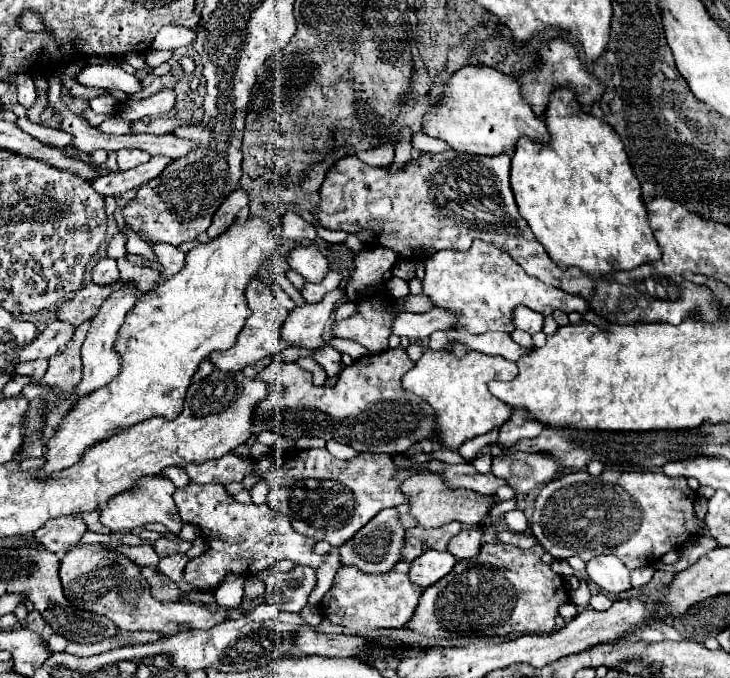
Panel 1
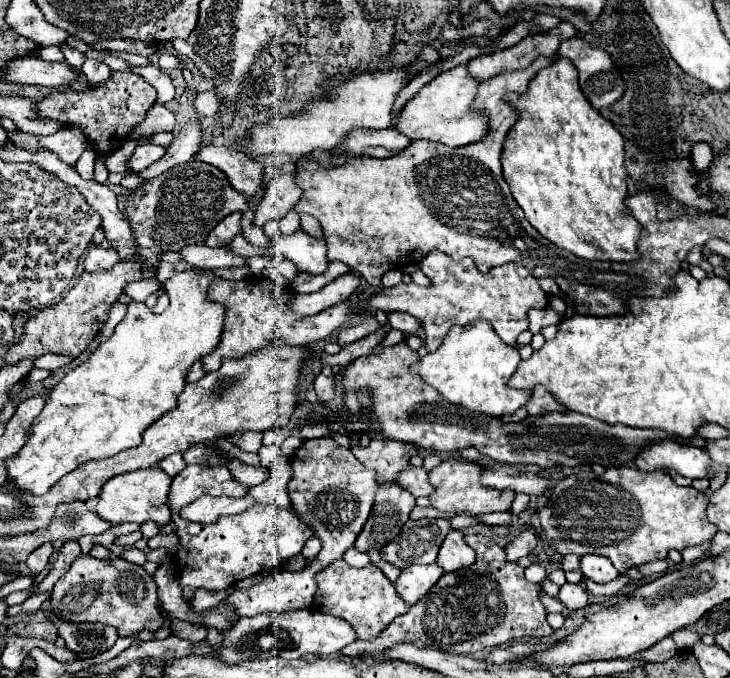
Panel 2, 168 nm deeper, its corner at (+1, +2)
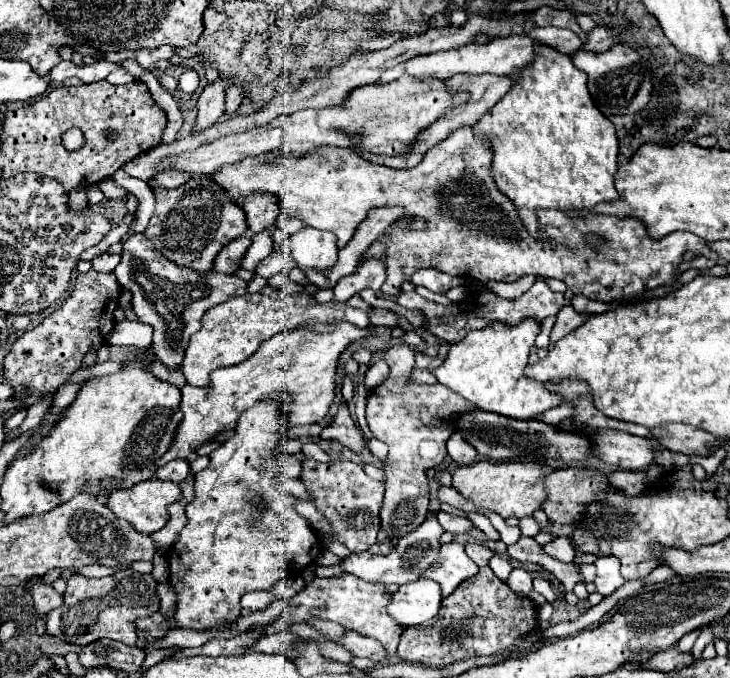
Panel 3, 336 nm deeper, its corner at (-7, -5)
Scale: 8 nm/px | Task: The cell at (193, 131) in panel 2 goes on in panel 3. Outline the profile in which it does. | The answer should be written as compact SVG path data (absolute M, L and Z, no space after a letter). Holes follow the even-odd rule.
M218 76L218 80L208 82L206 88L202 90L200 98L198 98L198 120L192 132L202 132L204 128L212 126L216 120L220 120L220 116L226 112L224 108L224 96L226 96L226 88L232 84L230 76Z

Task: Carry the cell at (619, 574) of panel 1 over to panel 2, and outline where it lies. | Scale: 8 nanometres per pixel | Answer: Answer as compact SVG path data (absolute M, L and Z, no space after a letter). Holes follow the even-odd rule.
M584 555L580 563L582 563L584 577L588 577L596 583L608 583L618 577L616 567L610 563L610 559L606 559L602 555Z

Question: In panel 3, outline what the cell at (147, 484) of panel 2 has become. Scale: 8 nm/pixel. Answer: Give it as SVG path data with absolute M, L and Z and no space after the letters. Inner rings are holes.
M152 478L152 480L146 480L146 482L140 482L136 484L134 488L128 488L128 490L116 490L114 494L110 494L110 500L108 500L108 508L118 516L118 518L124 518L128 520L138 532L142 534L154 534L158 532L160 528L164 528L164 524L168 522L168 506L178 502L182 498L182 490L176 482L168 482L168 480L158 480L158 478Z

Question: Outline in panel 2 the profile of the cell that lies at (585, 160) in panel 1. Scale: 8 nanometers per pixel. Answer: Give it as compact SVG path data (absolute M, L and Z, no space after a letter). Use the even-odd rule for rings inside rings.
M558 59L554 61L550 67L538 71L536 79L530 81L530 89L524 95L510 95L512 107L520 113L520 119L514 123L514 127L510 129L506 141L504 141L504 151L502 151L502 171L504 171L504 179L510 185L512 197L516 199L516 203L522 207L526 219L530 221L530 225L550 243L554 243L560 249L566 249L574 255L578 255L580 259L588 259L588 261L638 261L638 239L640 239L640 227L638 221L626 211L624 199L628 197L628 171L624 167L624 139L622 135L614 129L614 125L608 123L608 119L604 119L590 103L588 99L582 95L580 87L578 87L578 71L576 67L570 63L570 59Z

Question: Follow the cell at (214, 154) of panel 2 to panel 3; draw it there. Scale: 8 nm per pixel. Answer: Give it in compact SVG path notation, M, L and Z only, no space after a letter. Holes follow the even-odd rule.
M254 194L248 196L246 202L242 204L246 218L248 218L248 232L250 236L264 232L266 228L270 228L276 220L276 216L280 214L278 202L272 194Z

